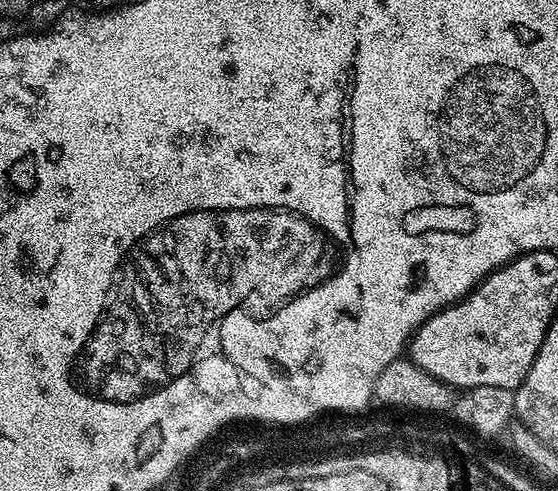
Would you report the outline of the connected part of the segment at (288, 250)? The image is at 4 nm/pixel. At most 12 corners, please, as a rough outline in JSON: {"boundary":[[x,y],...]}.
{"boundary":[[276,207],[189,211],[134,244],[79,358],[162,383],[206,323],[276,323],[336,266]]}

